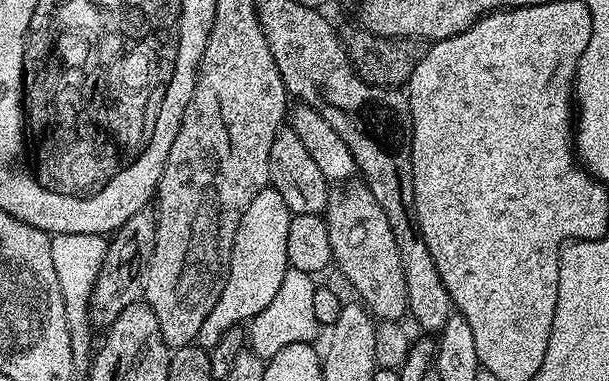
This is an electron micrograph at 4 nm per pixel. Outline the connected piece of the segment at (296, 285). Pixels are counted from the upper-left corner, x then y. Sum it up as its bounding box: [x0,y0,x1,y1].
[246,267,322,362]

